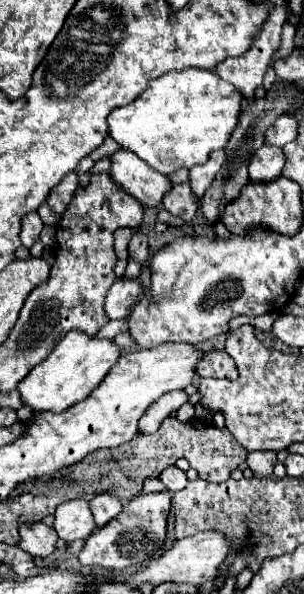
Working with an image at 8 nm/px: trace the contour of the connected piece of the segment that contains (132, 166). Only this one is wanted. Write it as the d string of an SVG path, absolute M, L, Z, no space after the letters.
M120 148L112 156L110 176L134 198L142 202L146 208L160 206L164 194L170 192L172 182L166 174L154 172L154 168L146 166L134 152Z

